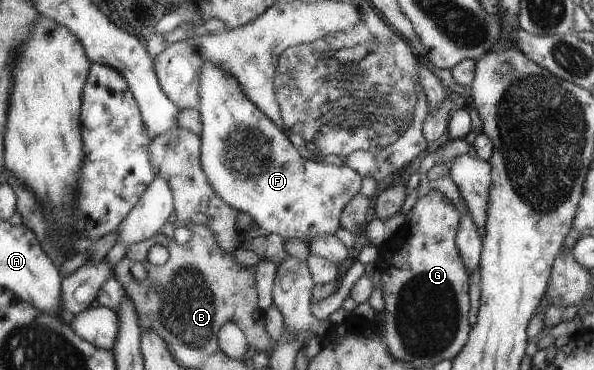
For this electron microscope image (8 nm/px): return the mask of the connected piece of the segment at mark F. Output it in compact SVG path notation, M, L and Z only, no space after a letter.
M214 62L204 66L200 80L203 97L197 110L204 120L201 136L203 166L224 202L238 211L250 214L264 234L278 234L284 241L299 239L308 246L314 238L320 238L320 234L335 234L343 226L341 217L344 208L360 194L363 177L347 165L338 167L306 160L296 146L292 147L288 134L244 94L238 80L228 76Z

